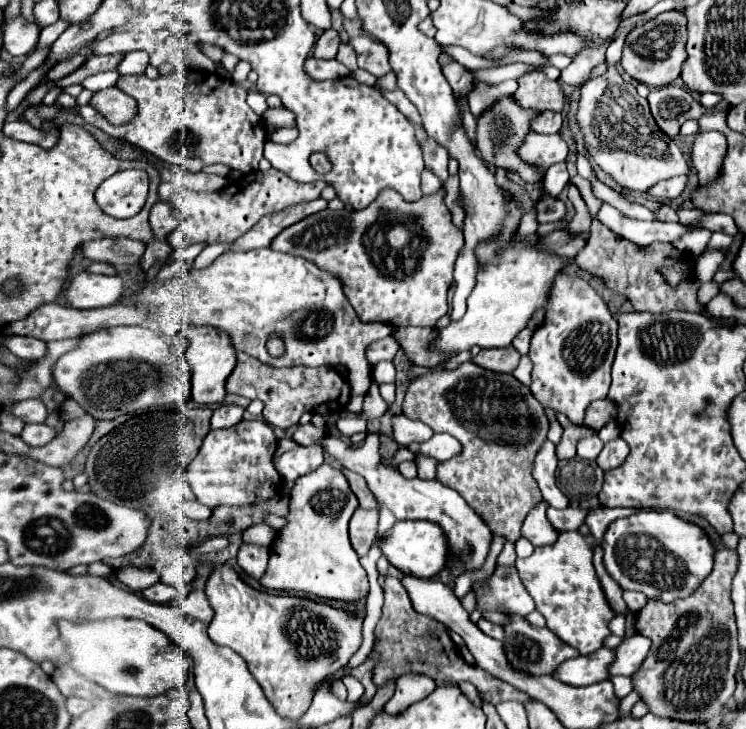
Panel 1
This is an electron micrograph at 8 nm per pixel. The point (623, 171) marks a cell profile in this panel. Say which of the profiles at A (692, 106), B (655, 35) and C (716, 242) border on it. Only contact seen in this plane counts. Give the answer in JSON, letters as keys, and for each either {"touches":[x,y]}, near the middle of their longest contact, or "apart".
{"A":{"touches":[655,120]},"B":{"touches":[627,36]},"C":"apart"}

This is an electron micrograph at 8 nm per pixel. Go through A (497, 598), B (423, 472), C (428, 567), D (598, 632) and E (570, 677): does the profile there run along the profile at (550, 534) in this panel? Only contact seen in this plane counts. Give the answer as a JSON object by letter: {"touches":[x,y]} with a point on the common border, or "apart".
{"A":"apart","B":"apart","C":"apart","D":{"touches":[548,544]},"E":"apart"}

